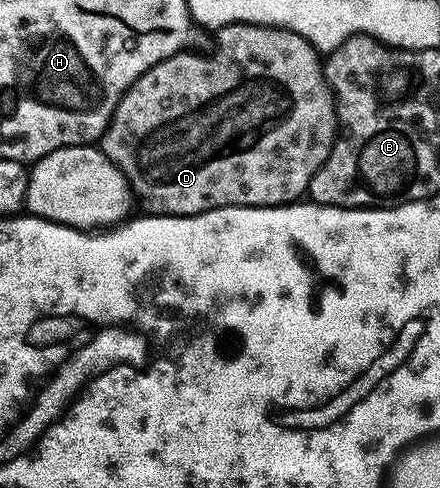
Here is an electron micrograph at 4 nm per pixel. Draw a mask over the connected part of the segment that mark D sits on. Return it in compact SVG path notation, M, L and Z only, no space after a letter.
M235 22L215 31L214 49L211 52L181 52L154 64L154 68L138 76L138 80L134 80L134 84L130 84L130 88L124 93L110 124L104 129L104 135L98 140L98 146L124 173L133 195L138 199L139 205L141 202L148 209L145 211L149 215L165 214L171 218L181 218L231 206L262 208L287 206L301 201L308 193L308 185L314 172L318 172L318 168L322 168L322 164L332 154L332 145L336 143L337 137L336 99L324 75L321 51L314 49L302 36L298 36L298 32L290 32L277 26L259 26L253 22Z

